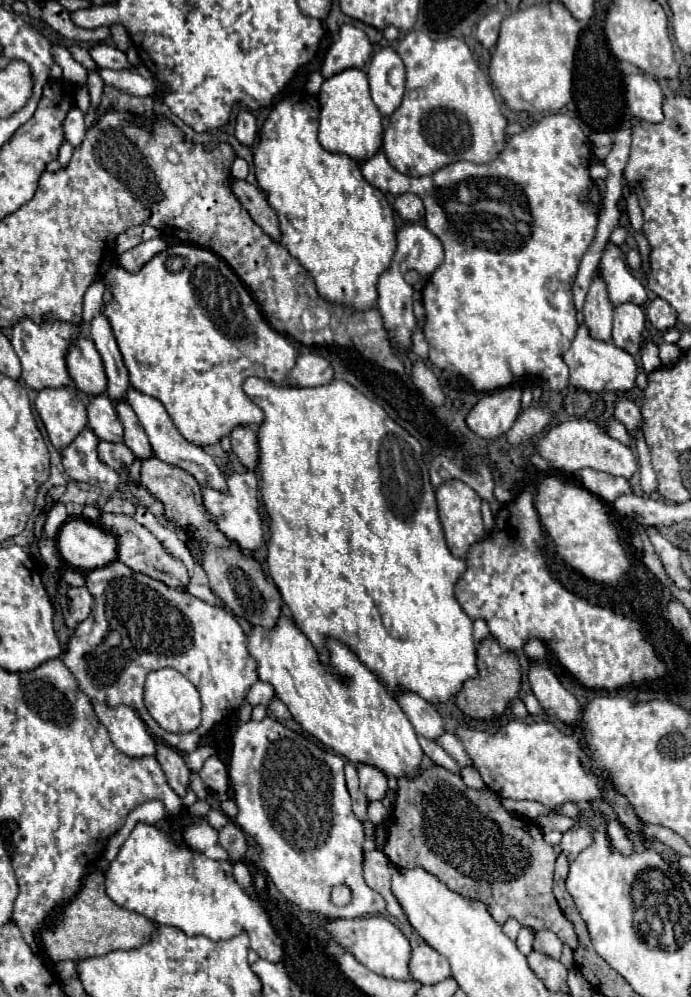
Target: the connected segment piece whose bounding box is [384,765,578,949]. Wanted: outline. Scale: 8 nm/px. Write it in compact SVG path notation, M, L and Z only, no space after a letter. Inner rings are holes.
M434 765L430 769L418 771L416 775L404 775L398 779L394 823L396 825L390 825L388 829L384 853L396 867L424 867L428 873L444 881L452 891L464 897L480 899L488 907L488 913L500 925L508 917L514 917L520 925L530 927L534 931L554 931L564 943L576 949L578 937L574 925L564 917L552 893L552 875L556 857L562 851L560 845L548 845L542 837L542 831L536 829L534 823L510 815L500 805L500 799L494 791L470 789L456 773Z

